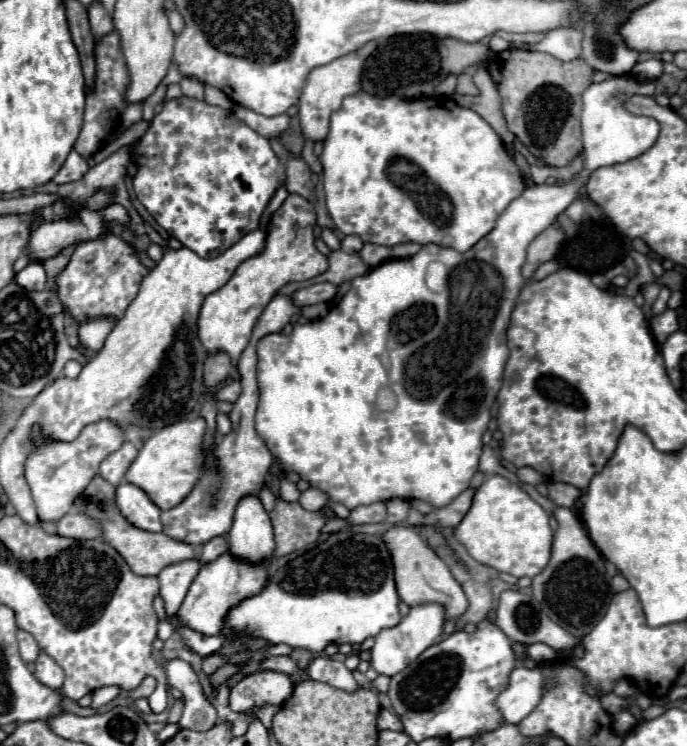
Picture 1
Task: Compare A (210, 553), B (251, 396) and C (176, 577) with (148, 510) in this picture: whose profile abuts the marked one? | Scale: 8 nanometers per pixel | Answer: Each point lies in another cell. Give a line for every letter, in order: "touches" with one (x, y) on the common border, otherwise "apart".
A: apart
B: touches (161, 521)
C: apart

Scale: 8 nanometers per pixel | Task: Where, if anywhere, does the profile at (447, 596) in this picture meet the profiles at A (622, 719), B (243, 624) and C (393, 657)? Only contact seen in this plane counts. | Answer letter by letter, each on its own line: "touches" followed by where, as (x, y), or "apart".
A: apart
B: touches (392, 565)
C: touches (433, 602)

